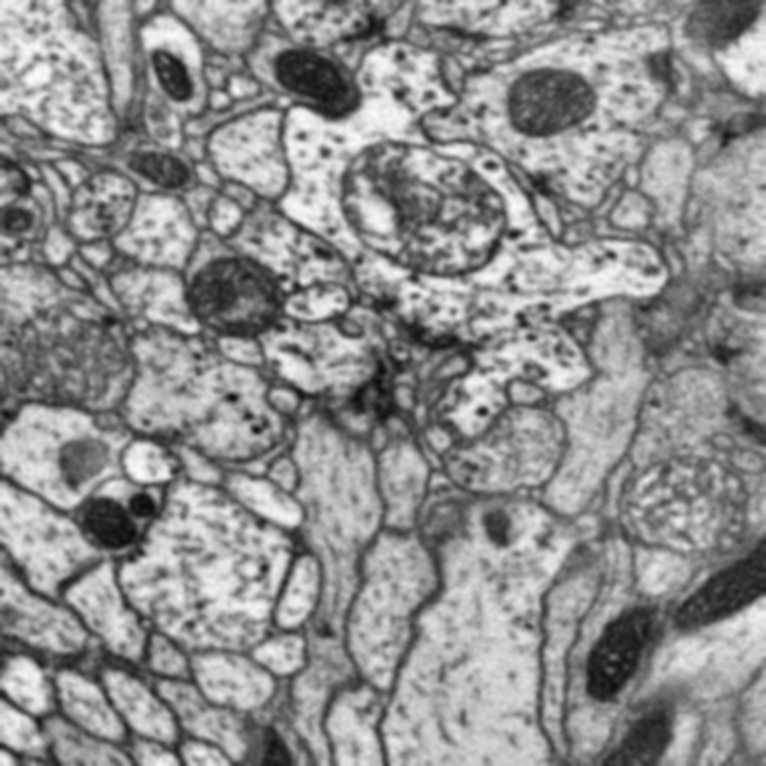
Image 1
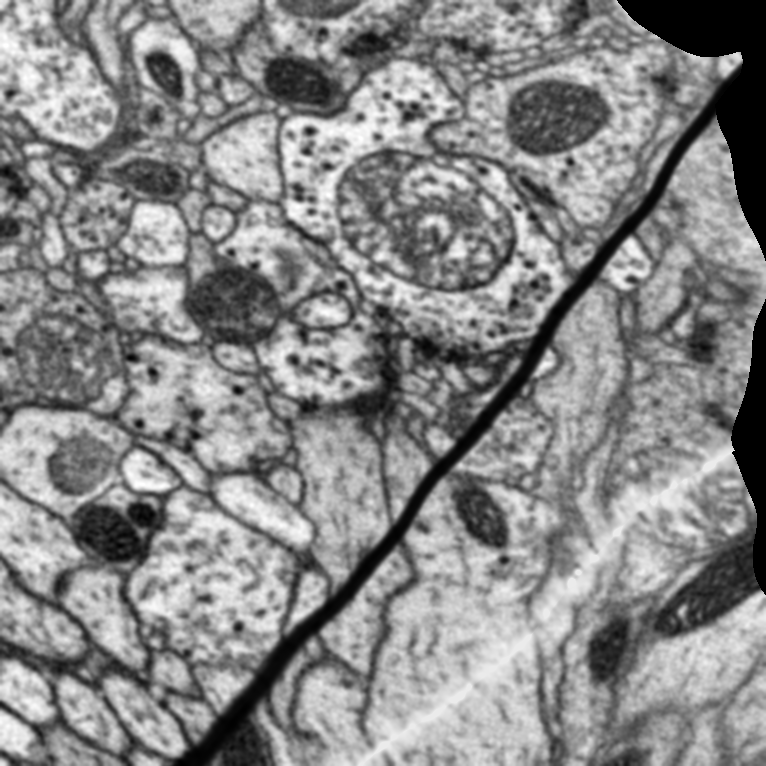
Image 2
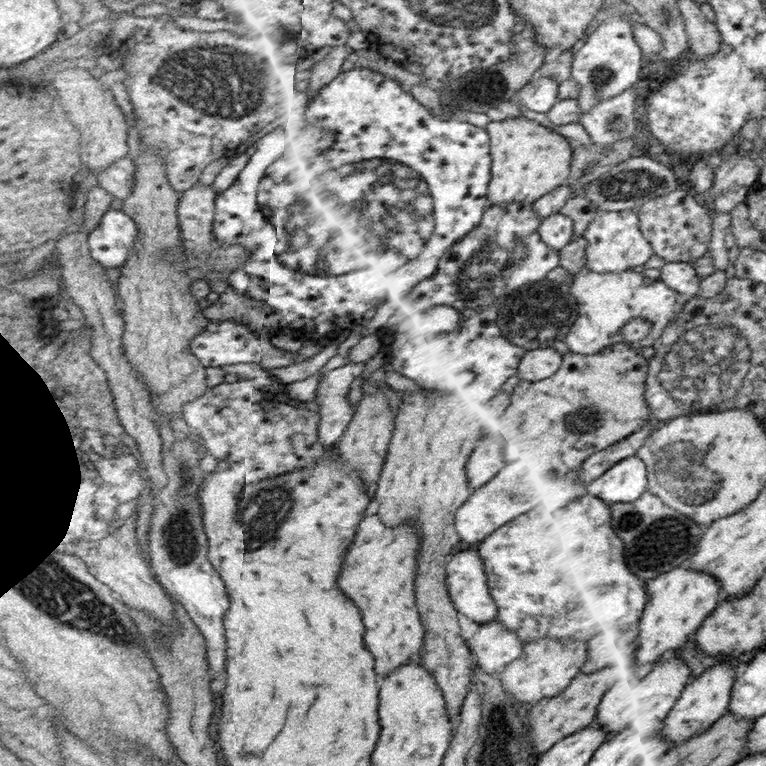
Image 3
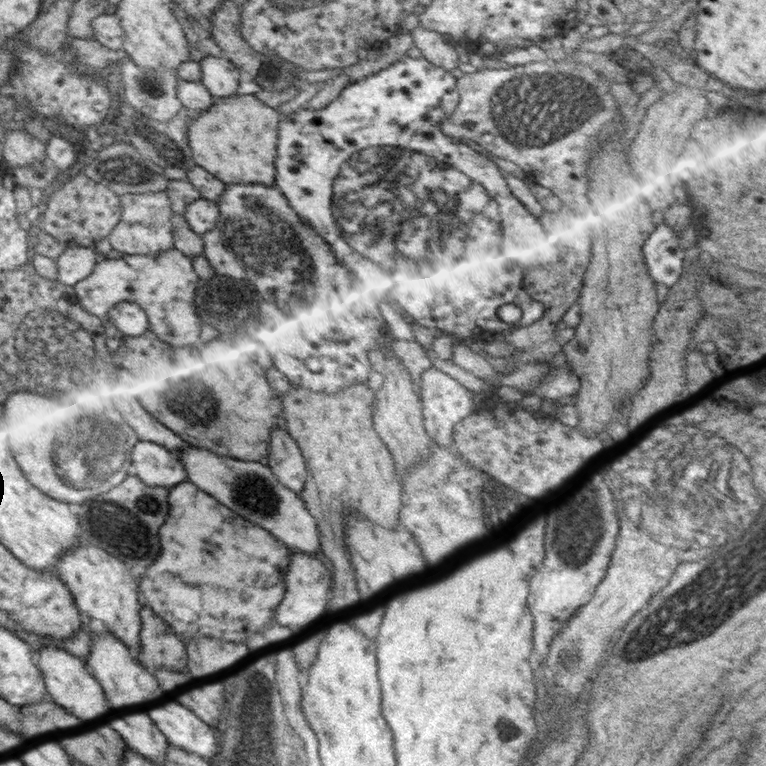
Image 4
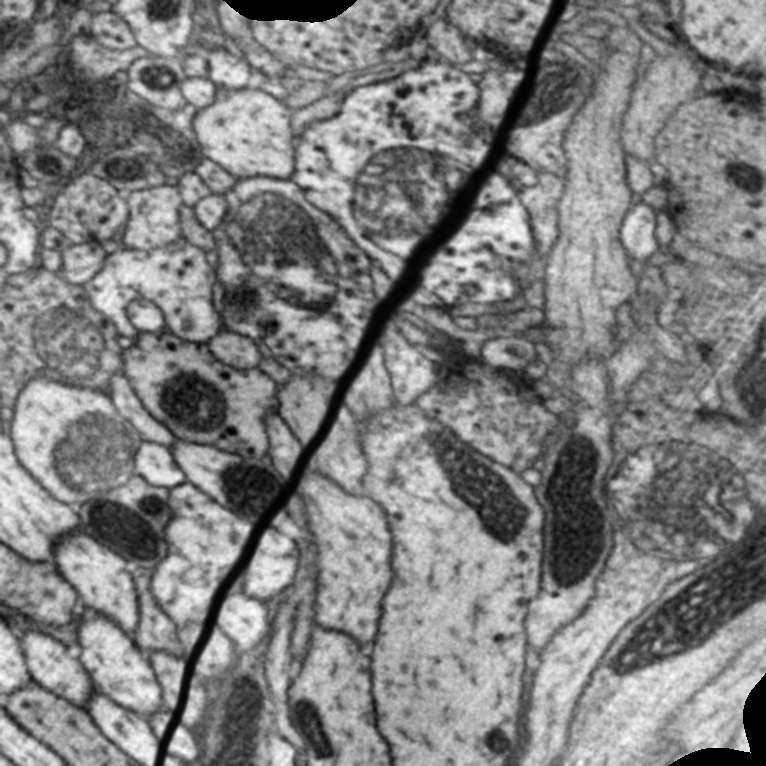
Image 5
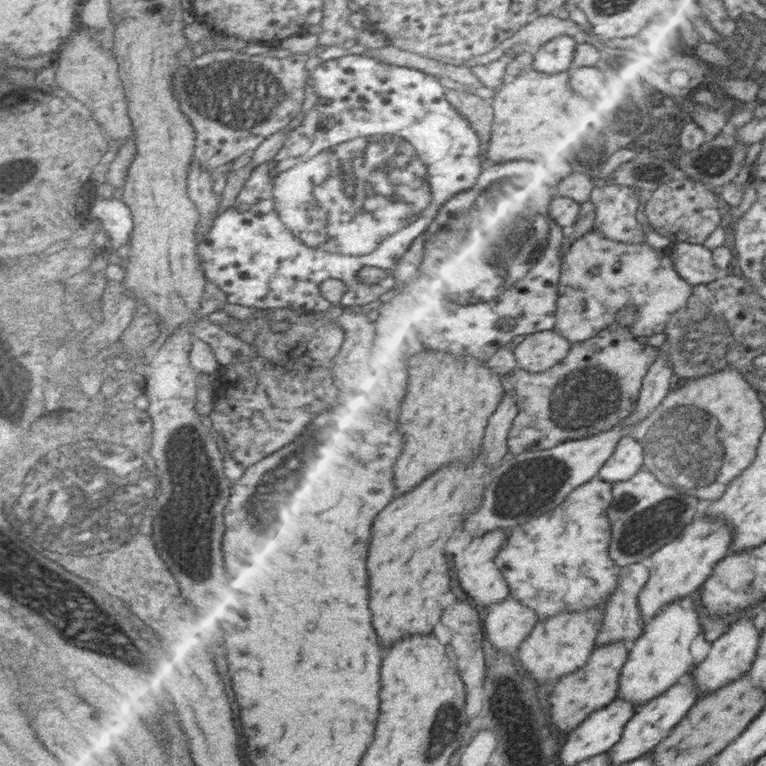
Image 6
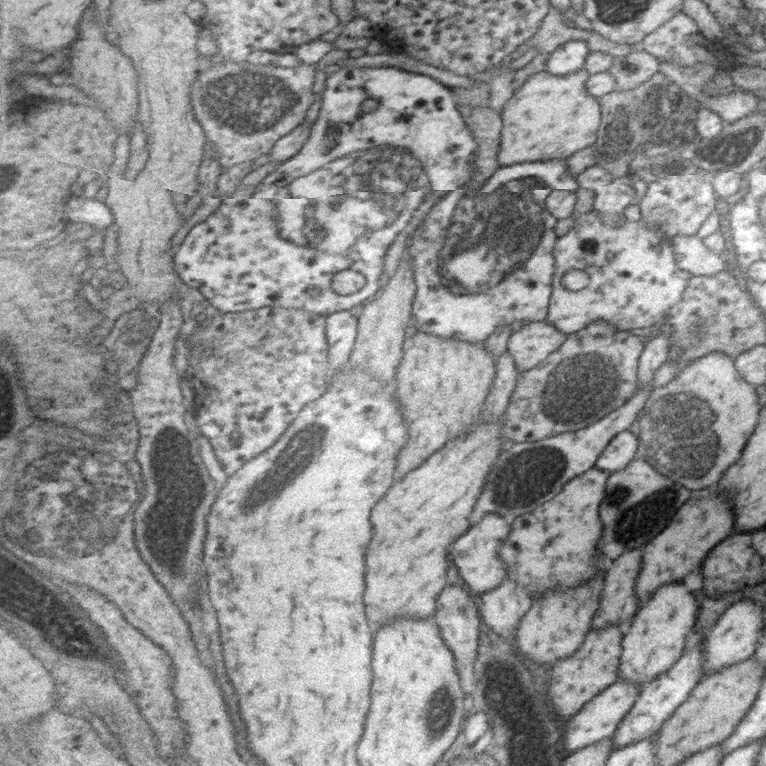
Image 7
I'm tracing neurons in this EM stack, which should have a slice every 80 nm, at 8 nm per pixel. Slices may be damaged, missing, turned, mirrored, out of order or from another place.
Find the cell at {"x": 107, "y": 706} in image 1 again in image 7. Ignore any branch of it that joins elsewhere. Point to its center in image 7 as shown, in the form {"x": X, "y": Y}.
{"x": 735, "y": 635}

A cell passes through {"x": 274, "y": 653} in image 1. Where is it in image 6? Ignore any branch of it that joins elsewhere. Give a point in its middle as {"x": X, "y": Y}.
{"x": 506, "y": 625}

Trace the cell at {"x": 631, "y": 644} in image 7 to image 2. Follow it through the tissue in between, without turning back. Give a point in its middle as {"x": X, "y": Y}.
{"x": 152, "y": 724}

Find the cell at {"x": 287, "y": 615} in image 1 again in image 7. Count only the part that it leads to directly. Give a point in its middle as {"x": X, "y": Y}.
{"x": 475, "y": 553}

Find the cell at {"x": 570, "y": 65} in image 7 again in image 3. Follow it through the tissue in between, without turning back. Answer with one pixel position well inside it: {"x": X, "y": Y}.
{"x": 538, "y": 96}

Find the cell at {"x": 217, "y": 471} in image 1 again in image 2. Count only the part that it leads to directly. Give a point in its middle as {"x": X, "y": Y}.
{"x": 195, "y": 476}

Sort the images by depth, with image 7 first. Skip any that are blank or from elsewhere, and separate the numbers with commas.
7, 6, 5, 4, 3, 2, 1

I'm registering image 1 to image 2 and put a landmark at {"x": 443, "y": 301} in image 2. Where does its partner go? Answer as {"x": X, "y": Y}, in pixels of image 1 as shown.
{"x": 437, "y": 285}

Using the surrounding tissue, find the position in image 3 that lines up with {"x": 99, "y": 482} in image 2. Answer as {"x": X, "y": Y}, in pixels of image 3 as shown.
{"x": 668, "y": 493}

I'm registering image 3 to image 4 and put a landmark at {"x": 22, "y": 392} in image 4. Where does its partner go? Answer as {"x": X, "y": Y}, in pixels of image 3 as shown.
{"x": 743, "y": 402}

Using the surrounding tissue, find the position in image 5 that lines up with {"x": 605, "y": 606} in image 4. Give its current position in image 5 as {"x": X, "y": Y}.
{"x": 599, "y": 619}

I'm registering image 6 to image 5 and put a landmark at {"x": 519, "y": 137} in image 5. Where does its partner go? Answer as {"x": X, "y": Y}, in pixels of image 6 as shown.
{"x": 231, "y": 141}

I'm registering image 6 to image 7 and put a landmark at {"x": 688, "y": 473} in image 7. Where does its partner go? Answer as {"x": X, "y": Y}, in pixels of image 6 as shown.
{"x": 696, "y": 481}

